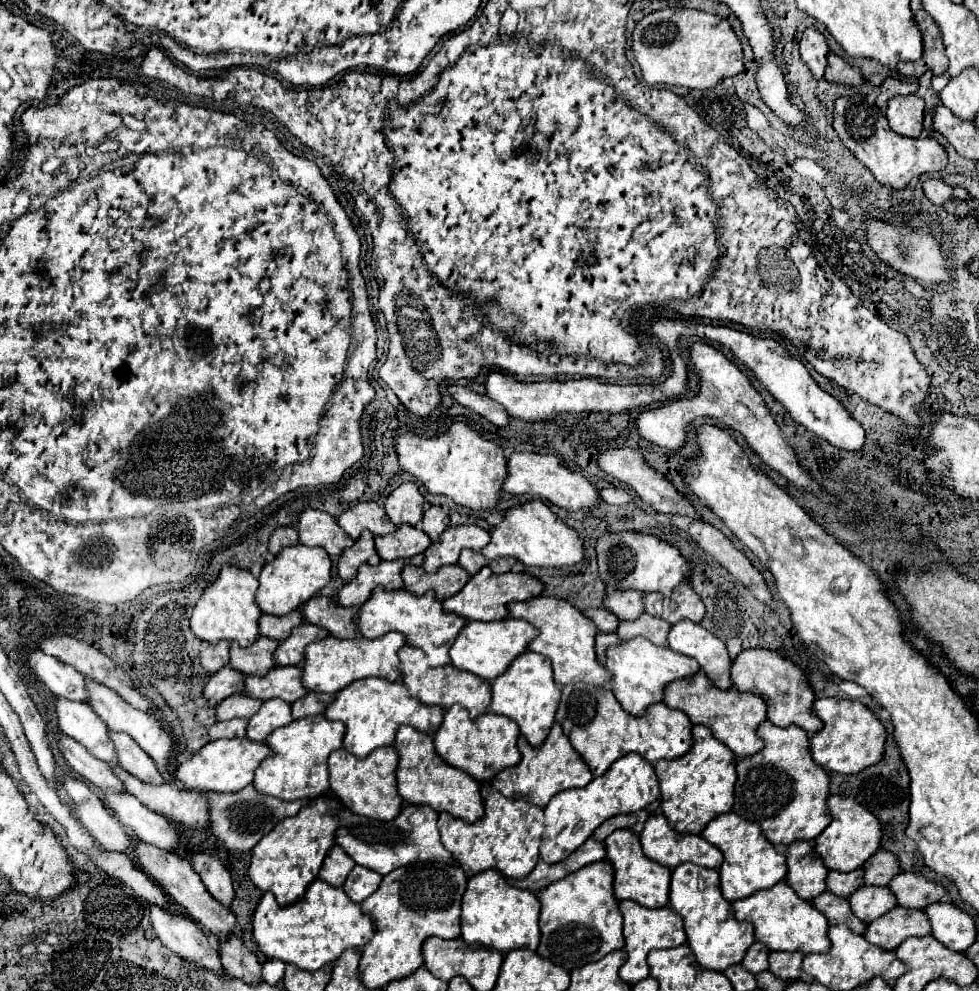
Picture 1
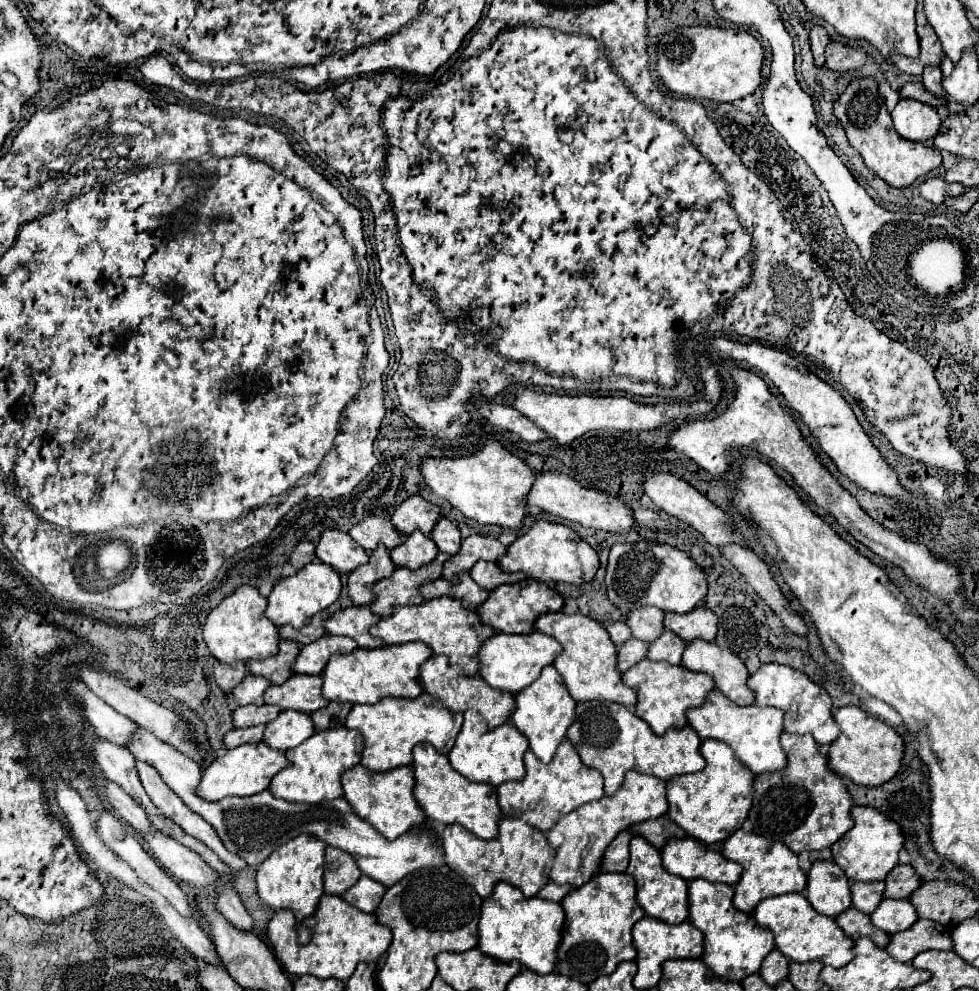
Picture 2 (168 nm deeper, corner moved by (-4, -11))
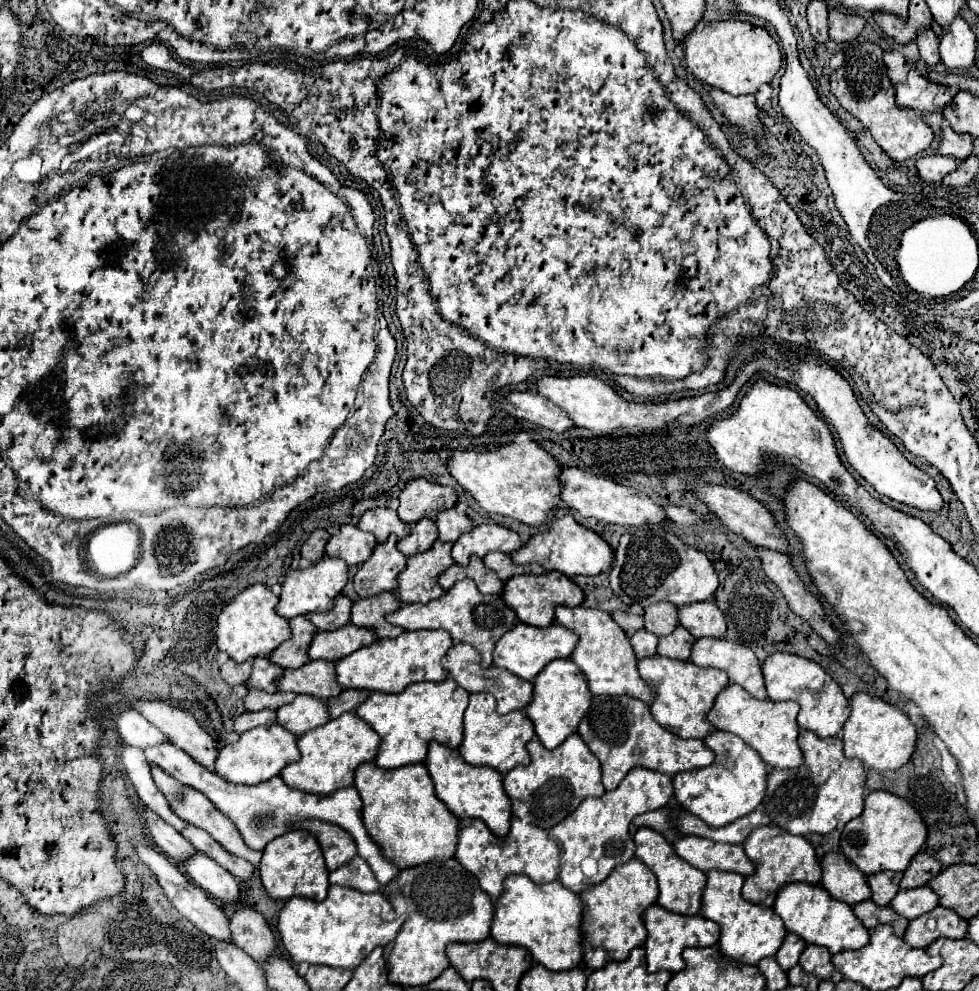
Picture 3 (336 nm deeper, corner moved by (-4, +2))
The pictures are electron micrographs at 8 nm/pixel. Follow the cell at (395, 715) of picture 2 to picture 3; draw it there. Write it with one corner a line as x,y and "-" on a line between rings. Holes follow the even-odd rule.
446,678
442,682
410,684
400,694
372,692
356,708
356,714
380,736
378,756
374,762
380,768
396,768
404,764
424,762
430,740
436,740
448,748
458,748
462,744
462,714
466,706
468,692

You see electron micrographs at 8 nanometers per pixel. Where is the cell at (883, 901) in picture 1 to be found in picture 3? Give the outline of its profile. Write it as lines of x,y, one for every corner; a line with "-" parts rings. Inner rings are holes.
912,888
912,890
900,890
892,902
888,904
888,908
892,908
896,914
914,920
926,912
930,912
932,908
938,906
938,896
928,888

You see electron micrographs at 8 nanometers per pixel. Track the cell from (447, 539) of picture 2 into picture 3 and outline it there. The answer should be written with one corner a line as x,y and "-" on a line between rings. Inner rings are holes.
450,508
450,510
438,512
436,526
438,526
438,538
442,542
454,544
460,538
460,534
464,534
472,528
472,522
466,514
458,514
454,508

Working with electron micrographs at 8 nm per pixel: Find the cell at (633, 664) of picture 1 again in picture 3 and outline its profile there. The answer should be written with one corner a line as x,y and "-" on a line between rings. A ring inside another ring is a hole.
652,656
638,660
642,680
652,688
654,702
650,706
652,718
680,738
706,738
716,728
706,720
706,712
712,708
718,692
728,684
728,676
718,668
702,668
694,662
674,660
666,656

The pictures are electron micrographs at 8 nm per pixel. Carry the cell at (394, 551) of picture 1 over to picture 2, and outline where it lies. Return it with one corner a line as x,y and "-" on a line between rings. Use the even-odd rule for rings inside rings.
414,531
406,539
406,543
390,551
390,557
396,563
396,567
408,567
408,569
418,569
424,563
430,563
436,555
438,555
436,543
420,531

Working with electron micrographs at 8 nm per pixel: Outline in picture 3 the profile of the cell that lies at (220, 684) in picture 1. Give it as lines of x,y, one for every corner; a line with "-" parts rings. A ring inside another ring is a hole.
258,656
258,658
254,658
252,674
250,674
246,686
258,688
258,690
264,690
264,692
276,692
276,682
278,682
280,676
282,676
282,670
276,664

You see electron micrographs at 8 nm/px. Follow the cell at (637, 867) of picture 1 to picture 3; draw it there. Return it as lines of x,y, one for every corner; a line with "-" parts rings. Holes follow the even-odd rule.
638,828
636,836
634,836
634,844
636,844
634,856
638,860
642,860
658,878
658,904
676,914
686,914
686,916
698,914
706,874
700,872
698,868
692,868
688,862
680,860
676,856
672,844
660,832
656,832
652,828

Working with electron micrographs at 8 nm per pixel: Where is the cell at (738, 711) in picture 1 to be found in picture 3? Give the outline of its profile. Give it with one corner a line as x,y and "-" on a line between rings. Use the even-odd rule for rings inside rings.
728,684
724,692
716,696
714,706
706,714
712,726
726,730
742,738
750,748
754,748
760,758
772,768
798,768
802,764
802,752
796,744
798,724
796,724
798,706
794,702
772,702
756,700
738,684

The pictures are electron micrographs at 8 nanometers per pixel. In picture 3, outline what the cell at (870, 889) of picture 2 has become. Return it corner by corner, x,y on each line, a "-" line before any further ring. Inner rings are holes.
890,870
868,876
868,886
872,892
870,900
878,906
886,906
892,900
892,896
898,892
900,878
902,878
902,872
890,872

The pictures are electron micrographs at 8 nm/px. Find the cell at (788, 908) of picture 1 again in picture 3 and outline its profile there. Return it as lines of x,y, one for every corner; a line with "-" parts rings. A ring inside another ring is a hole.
794,882
782,886
774,898
772,910
782,918
788,932
800,936
806,944
826,946
832,954
842,950
858,950
864,944
868,944
868,930
854,916
852,908
844,902
832,900
828,892
820,888
820,884
810,886
810,884

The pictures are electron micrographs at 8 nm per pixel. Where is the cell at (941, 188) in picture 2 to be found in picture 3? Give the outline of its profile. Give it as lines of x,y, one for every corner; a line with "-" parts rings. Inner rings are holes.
926,154
916,162
918,174
926,182
942,182
946,174
952,174
958,164
950,156
940,156
940,154

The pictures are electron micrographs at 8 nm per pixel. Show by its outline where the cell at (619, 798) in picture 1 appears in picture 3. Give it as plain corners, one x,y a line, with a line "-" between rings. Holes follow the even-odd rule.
632,768
620,786
612,792
606,792
600,798
586,798
570,816
566,816
560,824
550,830
550,836
560,846
560,882
572,892
580,894
592,884
602,882
612,868
628,862
634,856
634,842
628,836
628,824
636,814
658,810
666,806
672,798
672,778
662,772
654,772
648,768
-
586,856
594,856
598,860
598,874
594,878
586,878
580,870
580,862

